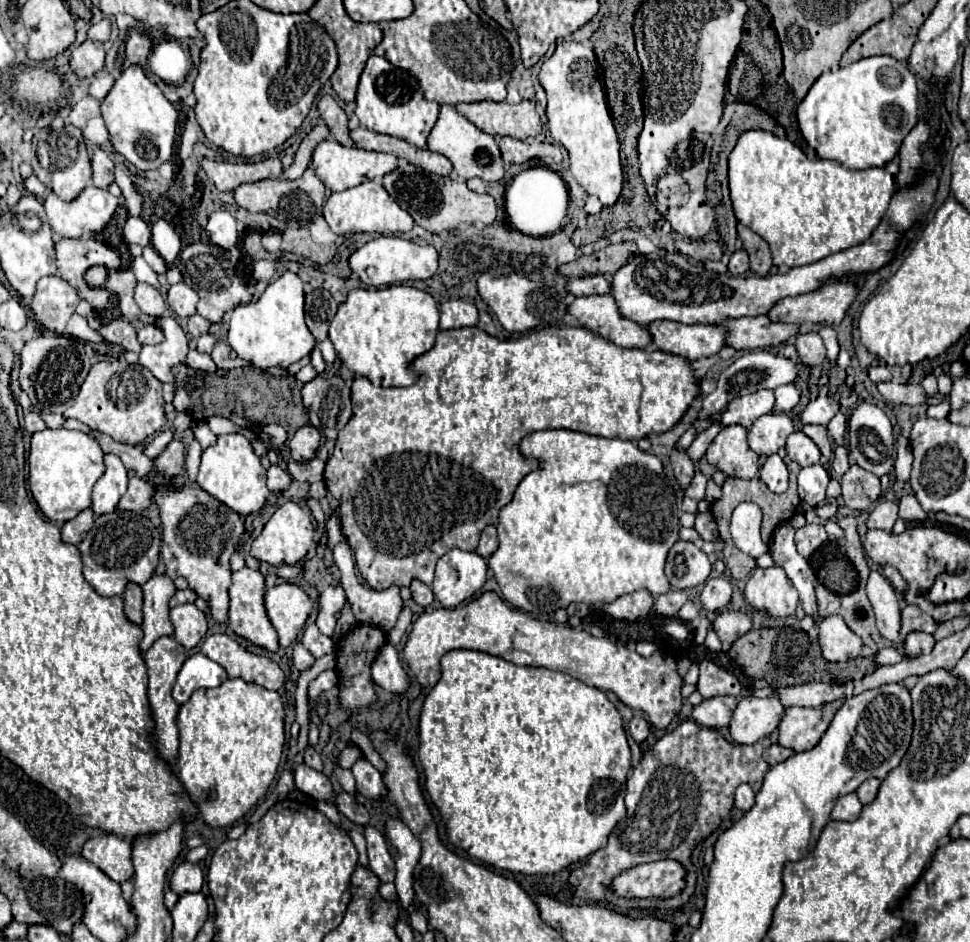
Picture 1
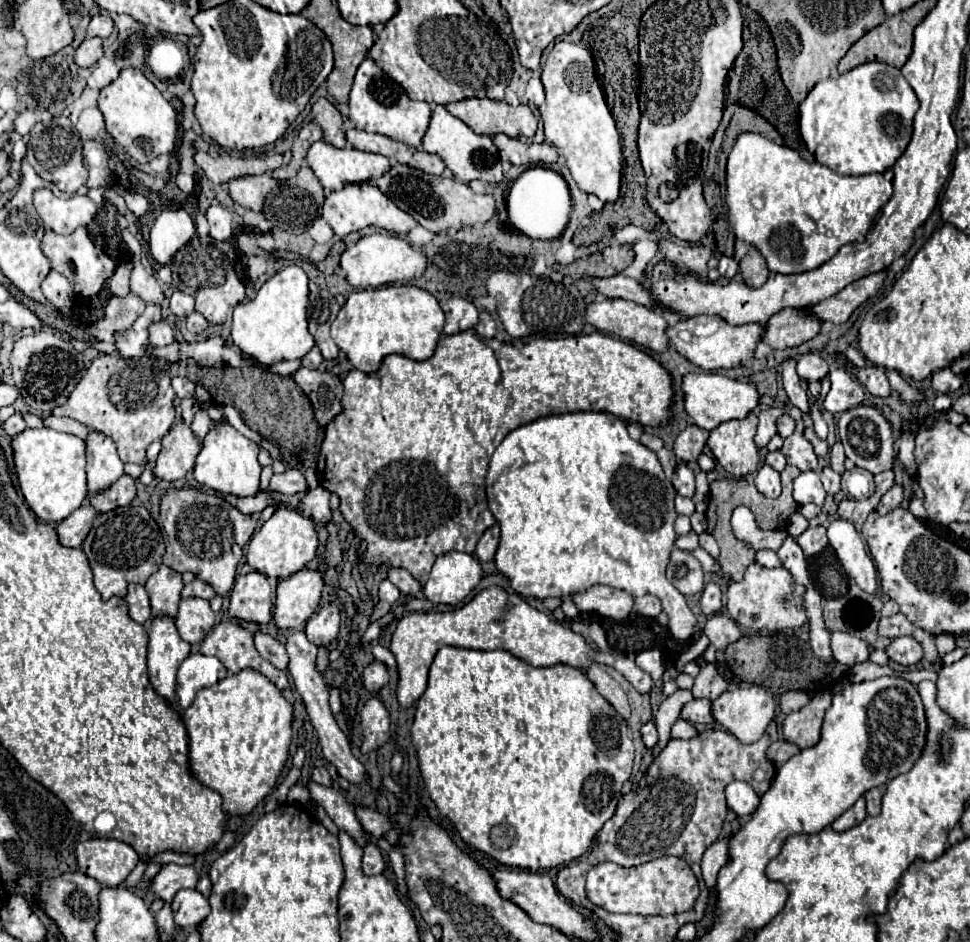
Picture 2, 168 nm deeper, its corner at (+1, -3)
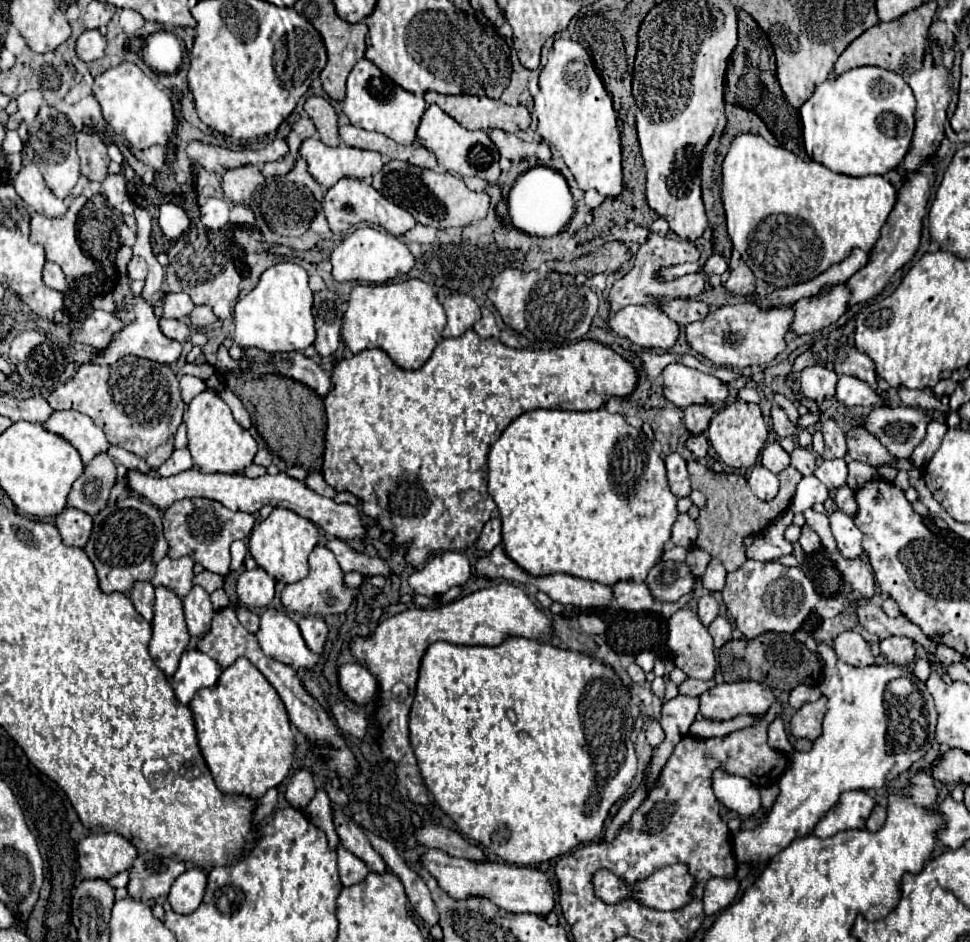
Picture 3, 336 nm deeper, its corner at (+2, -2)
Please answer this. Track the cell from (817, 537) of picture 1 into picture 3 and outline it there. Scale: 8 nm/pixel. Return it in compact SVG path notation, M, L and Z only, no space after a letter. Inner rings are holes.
M804 525L802 535L800 535L800 545L802 545L802 549L806 553L812 553L812 551L816 551L820 547L820 537L808 525Z

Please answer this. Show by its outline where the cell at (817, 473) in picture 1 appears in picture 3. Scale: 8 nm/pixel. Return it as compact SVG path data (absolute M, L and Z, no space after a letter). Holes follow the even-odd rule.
M808 475L808 477L802 477L790 507L794 513L802 513L804 509L812 507L814 503L824 503L828 499L828 495L830 495L828 487L824 483L820 483L814 475Z

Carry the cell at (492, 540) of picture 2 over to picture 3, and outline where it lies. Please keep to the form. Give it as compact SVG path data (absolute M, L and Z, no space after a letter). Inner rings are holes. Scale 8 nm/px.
M490 519L490 521L484 525L484 529L482 529L476 545L478 545L480 549L484 549L484 551L492 551L492 549L502 541L502 531L500 531L500 529L502 529L500 519Z

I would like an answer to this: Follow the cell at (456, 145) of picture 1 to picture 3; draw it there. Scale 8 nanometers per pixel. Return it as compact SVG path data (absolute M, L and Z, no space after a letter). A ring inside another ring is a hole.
M430 105L424 115L422 121L418 125L418 133L416 133L418 141L436 155L438 165L446 167L448 173L454 173L458 177L468 177L468 175L476 175L488 183L496 183L500 177L500 167L498 167L498 149L496 145L490 141L486 131L468 131L464 129L460 123L456 123L450 115L446 115L438 105Z

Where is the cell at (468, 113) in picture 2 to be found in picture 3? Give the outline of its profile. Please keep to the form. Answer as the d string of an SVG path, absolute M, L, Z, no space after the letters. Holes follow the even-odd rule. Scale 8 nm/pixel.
M434 91L424 93L426 103L436 103L444 113L448 113L452 119L456 119L464 129L476 131L476 129L502 129L508 133L516 133L516 131L526 131L530 125L530 113L524 105L516 105L510 107L502 101L490 99L490 97L476 97L476 95L440 95Z

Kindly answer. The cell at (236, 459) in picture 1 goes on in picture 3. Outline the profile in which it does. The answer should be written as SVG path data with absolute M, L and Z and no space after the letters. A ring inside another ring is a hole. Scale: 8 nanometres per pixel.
M206 389L200 395L196 395L186 413L184 413L184 423L188 429L188 447L192 453L194 463L198 465L200 471L214 473L238 473L244 467L252 465L252 459L258 451L254 437L250 435L248 429L244 429L234 417L230 407L220 399L218 391Z

